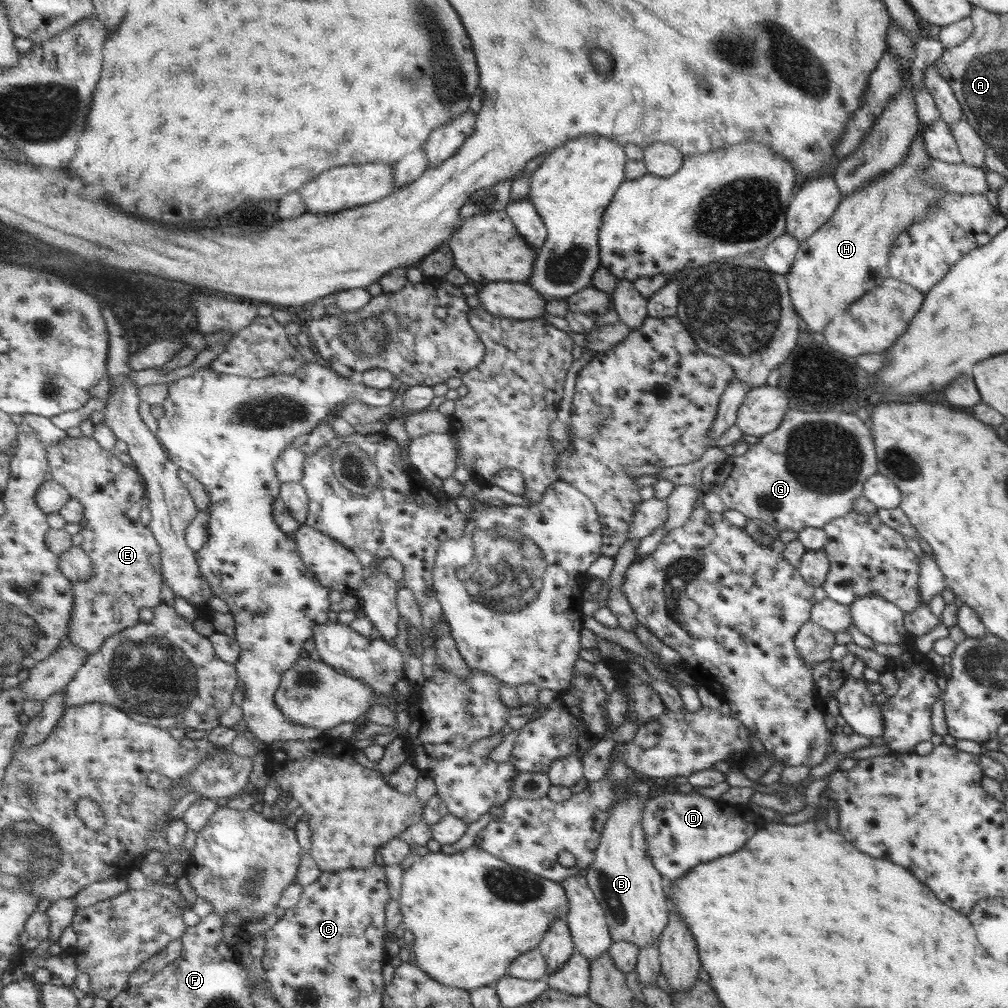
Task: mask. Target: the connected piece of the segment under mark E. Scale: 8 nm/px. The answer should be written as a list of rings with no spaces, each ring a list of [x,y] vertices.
[[[92,436],[67,438],[53,446],[47,446],[50,474],[63,485],[72,498],[85,506],[80,534],[83,537],[83,548],[91,557],[95,573],[90,580],[79,580],[74,583],[75,610],[71,617],[71,629],[67,633],[68,643],[75,644],[78,650],[94,654],[102,649],[103,643],[114,634],[123,632],[132,626],[139,625],[141,608],[153,609],[163,603],[162,576],[162,547],[155,539],[154,532],[149,526],[141,524],[143,504],[141,500],[146,497],[146,484],[141,478],[142,474],[132,466],[117,458],[116,451],[105,450]]]

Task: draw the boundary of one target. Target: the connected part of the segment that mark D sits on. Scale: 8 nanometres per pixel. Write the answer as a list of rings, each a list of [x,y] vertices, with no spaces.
[[[695,792],[664,793],[650,799],[643,816],[643,827],[651,859],[668,882],[685,876],[699,863],[737,852],[757,830],[753,822],[745,822],[735,808],[729,808],[729,804],[719,806],[715,800]]]

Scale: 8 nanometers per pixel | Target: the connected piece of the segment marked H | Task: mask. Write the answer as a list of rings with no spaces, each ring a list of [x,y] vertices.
[[[921,132],[915,134],[903,159],[904,162],[895,166],[890,174],[875,178],[875,180],[867,182],[865,186],[841,197],[837,208],[828,218],[828,221],[798,244],[797,253],[795,253],[795,258],[789,266],[785,280],[789,290],[791,307],[805,322],[809,334],[821,332],[833,316],[843,313],[853,301],[875,286],[879,286],[879,283],[887,277],[887,255],[891,241],[911,221],[917,221],[925,215],[927,203],[929,205],[937,204],[937,199],[945,193],[937,186],[933,188],[927,182],[921,182],[920,174],[928,166],[928,160],[933,160],[923,146],[923,134]]]

